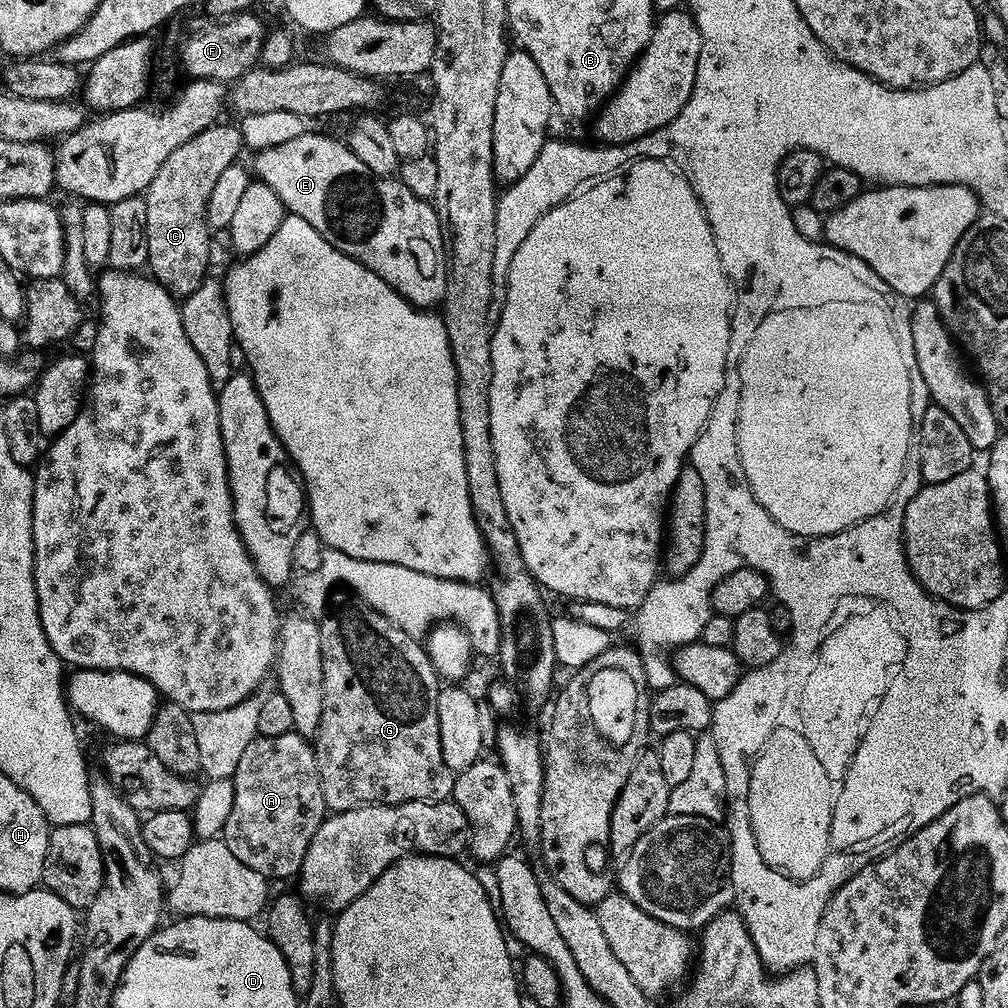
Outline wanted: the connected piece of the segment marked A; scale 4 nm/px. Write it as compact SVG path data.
M297 731L282 734L282 738L259 735L254 742L250 742L250 746L246 746L246 754L242 754L242 763L238 765L234 779L234 811L230 814L230 822L226 822L222 837L230 854L234 854L242 866L250 866L250 870L262 874L269 881L299 877L306 862L306 854L321 825L330 815L322 794L322 778L318 774L315 747Z

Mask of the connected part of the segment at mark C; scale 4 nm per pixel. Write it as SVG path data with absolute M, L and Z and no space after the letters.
M221 122L216 127L198 134L186 146L178 146L170 158L166 158L166 166L158 170L158 178L148 188L146 193L146 213L149 240L149 260L147 267L157 283L178 300L187 299L190 294L204 284L209 275L208 268L212 264L212 236L208 226L208 203L214 194L214 186L218 186L218 178L222 178L225 170L230 170L240 159L240 151L245 151L244 136L239 127L231 128L227 122Z

